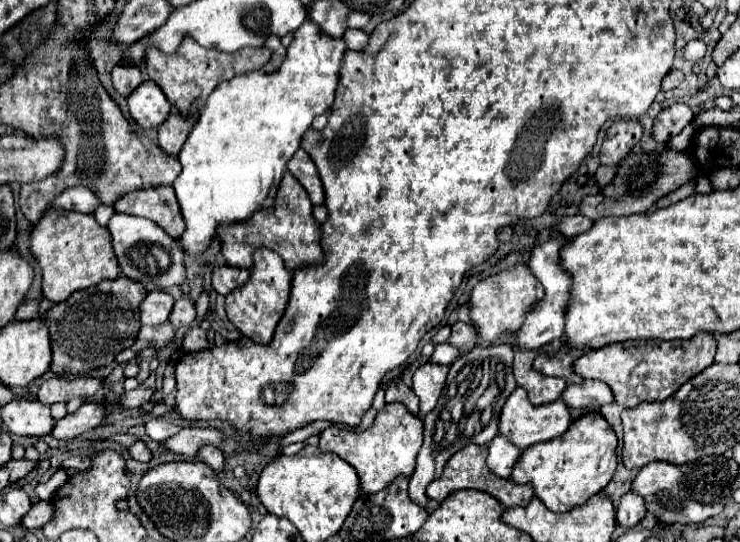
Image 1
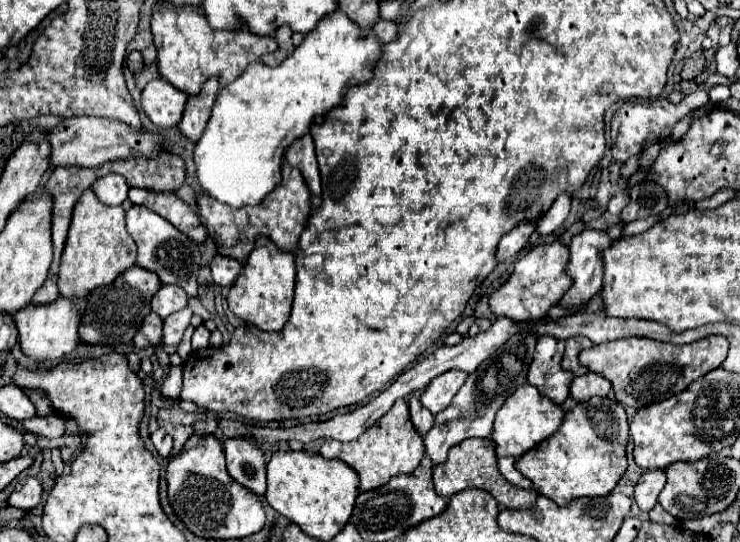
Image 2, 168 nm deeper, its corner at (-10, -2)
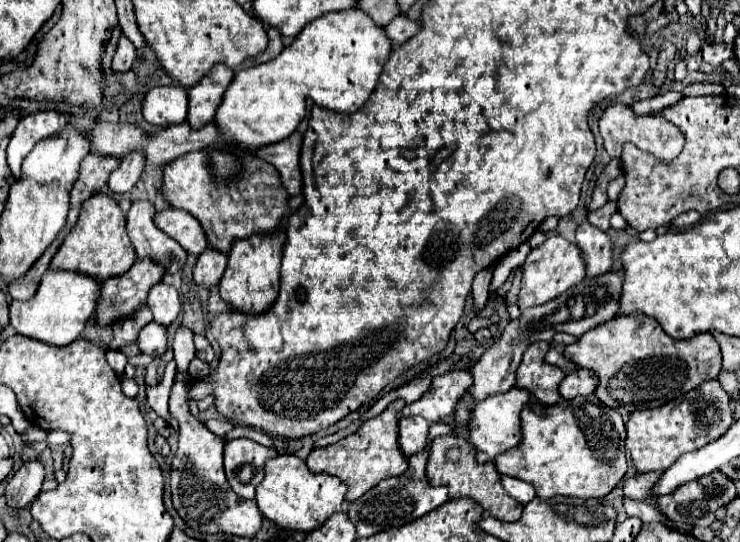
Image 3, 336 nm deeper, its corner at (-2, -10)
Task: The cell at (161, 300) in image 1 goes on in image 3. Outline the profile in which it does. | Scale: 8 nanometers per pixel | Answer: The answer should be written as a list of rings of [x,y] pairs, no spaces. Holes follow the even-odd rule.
[[[159,282],[151,288],[149,298],[147,298],[147,306],[151,308],[157,324],[169,326],[169,324],[173,324],[173,320],[177,318],[177,314],[181,310],[179,292],[173,286]]]

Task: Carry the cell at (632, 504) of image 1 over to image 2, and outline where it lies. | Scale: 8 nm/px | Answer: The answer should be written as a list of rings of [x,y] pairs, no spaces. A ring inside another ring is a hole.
[[[647,470],[635,484],[635,500],[643,512],[649,512],[657,504],[657,496],[665,486],[665,470]]]

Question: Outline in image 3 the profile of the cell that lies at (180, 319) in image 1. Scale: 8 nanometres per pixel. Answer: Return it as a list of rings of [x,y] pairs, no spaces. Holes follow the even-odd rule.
[[[149,322],[149,326],[141,330],[137,344],[139,344],[143,354],[149,354],[153,358],[163,356],[167,352],[169,332],[167,332],[165,326],[159,326],[157,322]]]

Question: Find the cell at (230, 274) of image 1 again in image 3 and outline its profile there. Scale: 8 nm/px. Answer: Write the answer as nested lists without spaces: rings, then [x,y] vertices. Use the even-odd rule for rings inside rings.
[[[207,248],[199,260],[197,260],[197,266],[193,270],[193,278],[199,286],[203,288],[213,288],[219,284],[223,272],[227,268],[227,256],[225,254],[219,254],[217,250],[211,250]]]

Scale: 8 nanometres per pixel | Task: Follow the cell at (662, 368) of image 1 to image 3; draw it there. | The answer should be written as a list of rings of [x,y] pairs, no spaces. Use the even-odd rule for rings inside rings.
[[[629,314],[629,316],[617,316],[611,322],[599,324],[597,328],[583,334],[577,344],[565,346],[565,358],[577,364],[579,368],[593,370],[599,376],[599,386],[595,390],[595,396],[611,406],[613,410],[621,414],[631,414],[635,410],[649,410],[667,404],[669,400],[693,390],[697,384],[717,378],[721,372],[721,350],[717,340],[711,334],[697,334],[689,340],[673,340],[671,336],[663,334],[661,326],[647,318],[645,314]]]

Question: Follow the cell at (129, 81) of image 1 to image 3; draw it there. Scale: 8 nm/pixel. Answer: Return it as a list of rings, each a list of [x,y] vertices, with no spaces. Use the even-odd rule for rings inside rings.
[[[121,36],[119,46],[117,46],[117,54],[113,58],[113,70],[127,72],[127,70],[131,70],[133,60],[135,60],[135,46],[125,36]]]

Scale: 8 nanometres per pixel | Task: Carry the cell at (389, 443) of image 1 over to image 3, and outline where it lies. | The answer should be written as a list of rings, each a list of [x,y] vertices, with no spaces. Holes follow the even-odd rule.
[[[399,398],[399,400],[391,402],[379,416],[363,422],[361,428],[353,436],[347,436],[331,446],[313,448],[313,452],[307,458],[309,470],[327,472],[327,474],[333,474],[339,480],[343,480],[349,486],[349,492],[347,492],[349,502],[363,496],[367,490],[377,486],[381,480],[391,478],[391,476],[401,476],[409,466],[407,456],[403,454],[403,450],[397,442],[397,434],[399,434],[397,424],[399,424],[399,414],[401,414],[403,406],[405,406],[405,402]]]

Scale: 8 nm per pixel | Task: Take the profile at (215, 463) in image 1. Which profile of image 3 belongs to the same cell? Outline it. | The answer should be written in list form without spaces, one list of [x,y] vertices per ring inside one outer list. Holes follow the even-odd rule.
[[[237,438],[237,440],[225,442],[225,474],[227,474],[229,486],[241,498],[253,500],[255,498],[255,488],[263,480],[263,466],[273,456],[277,456],[277,450],[275,448],[265,448],[265,446],[249,440],[249,438]]]

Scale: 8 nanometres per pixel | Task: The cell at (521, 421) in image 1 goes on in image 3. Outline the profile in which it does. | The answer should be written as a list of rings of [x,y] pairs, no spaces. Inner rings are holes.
[[[511,388],[509,394],[495,394],[491,398],[485,398],[479,402],[471,416],[471,444],[479,450],[477,462],[491,462],[499,454],[519,446],[521,442],[521,410],[525,404],[531,404],[531,394],[521,388]]]

